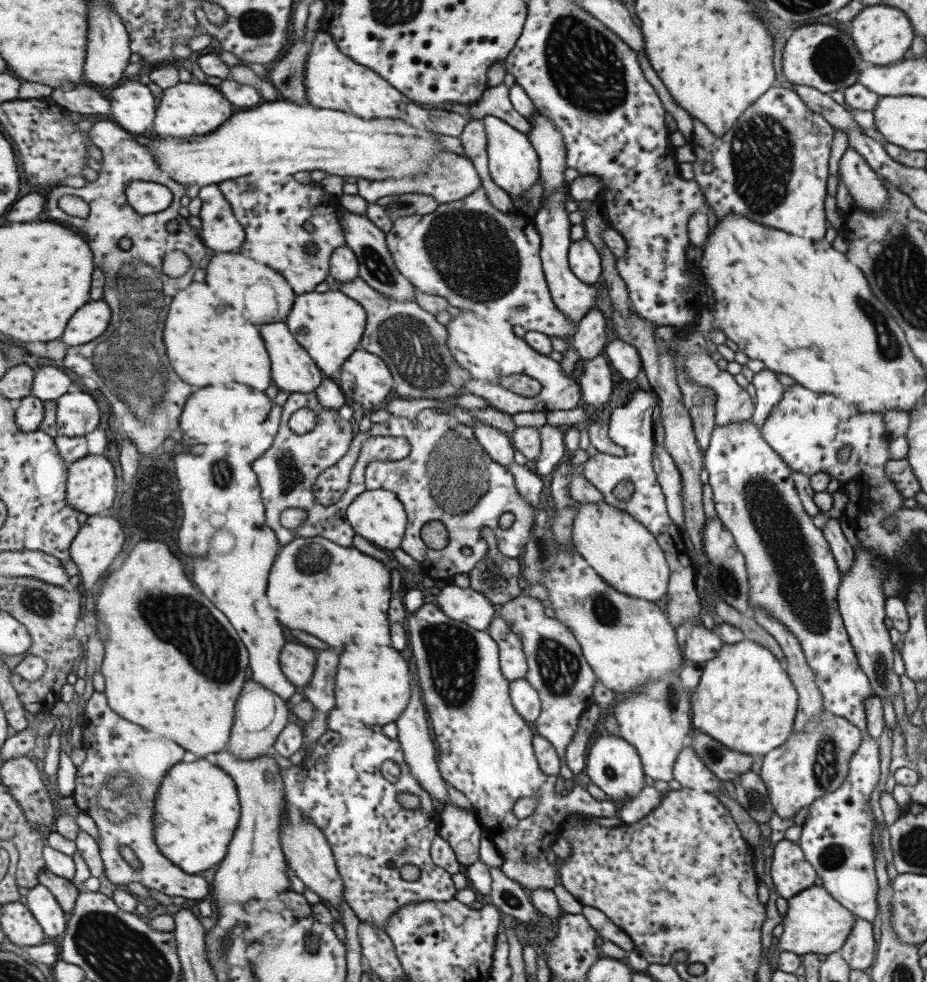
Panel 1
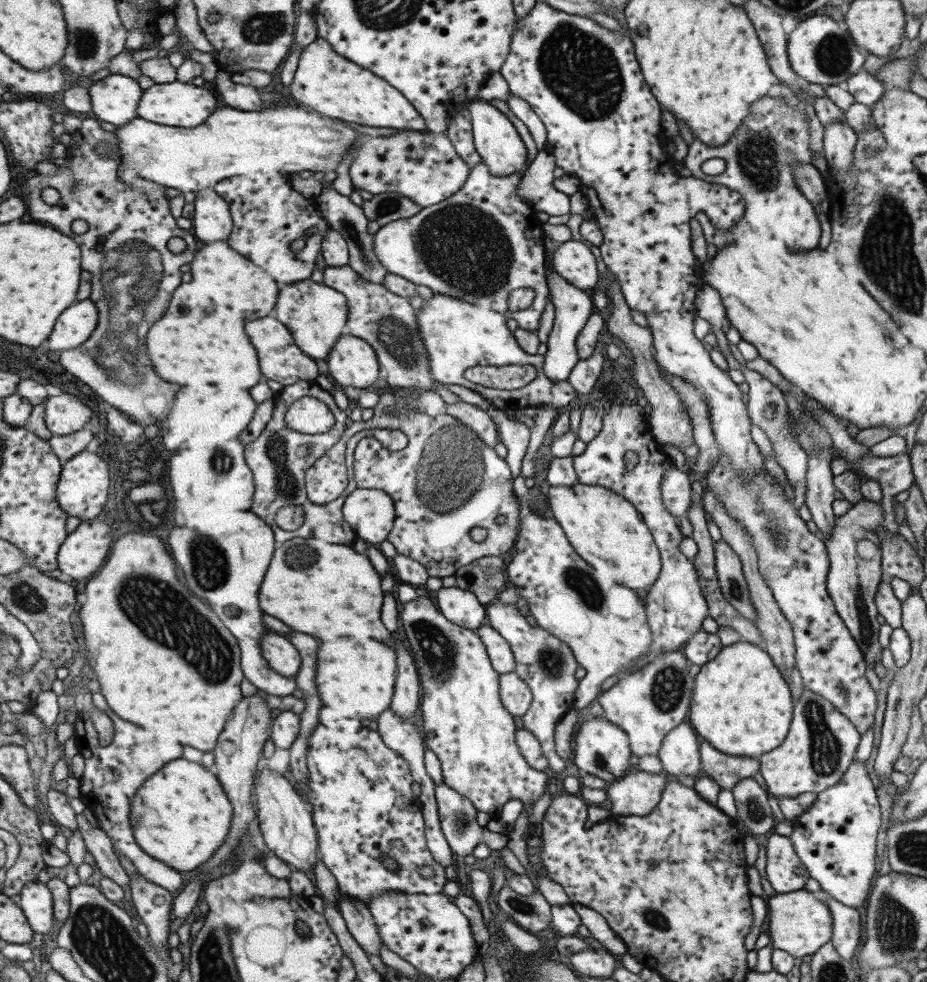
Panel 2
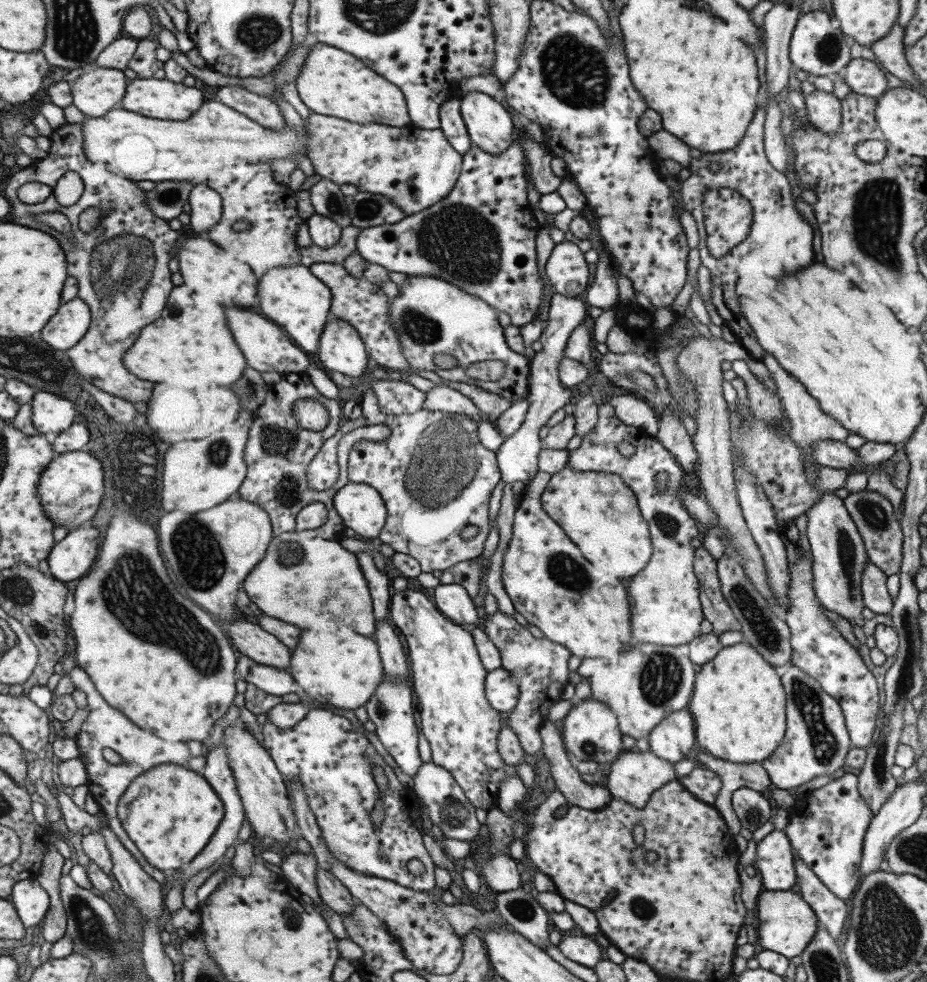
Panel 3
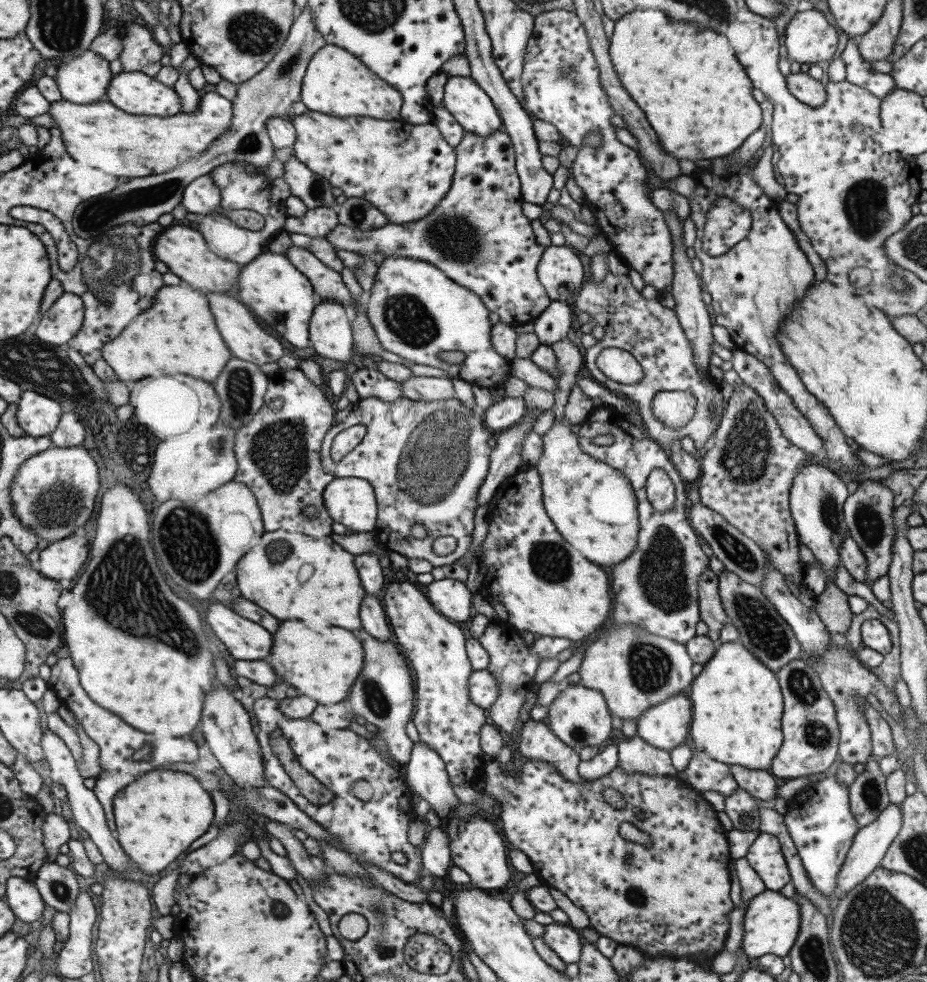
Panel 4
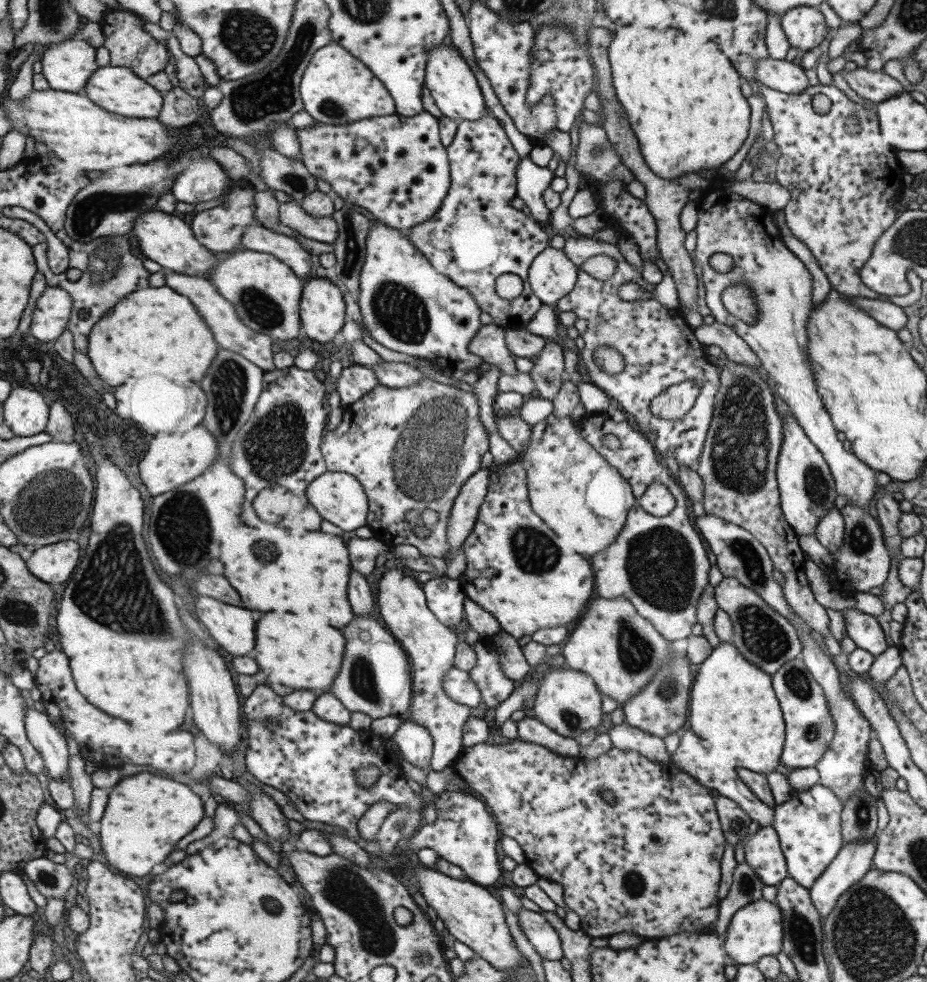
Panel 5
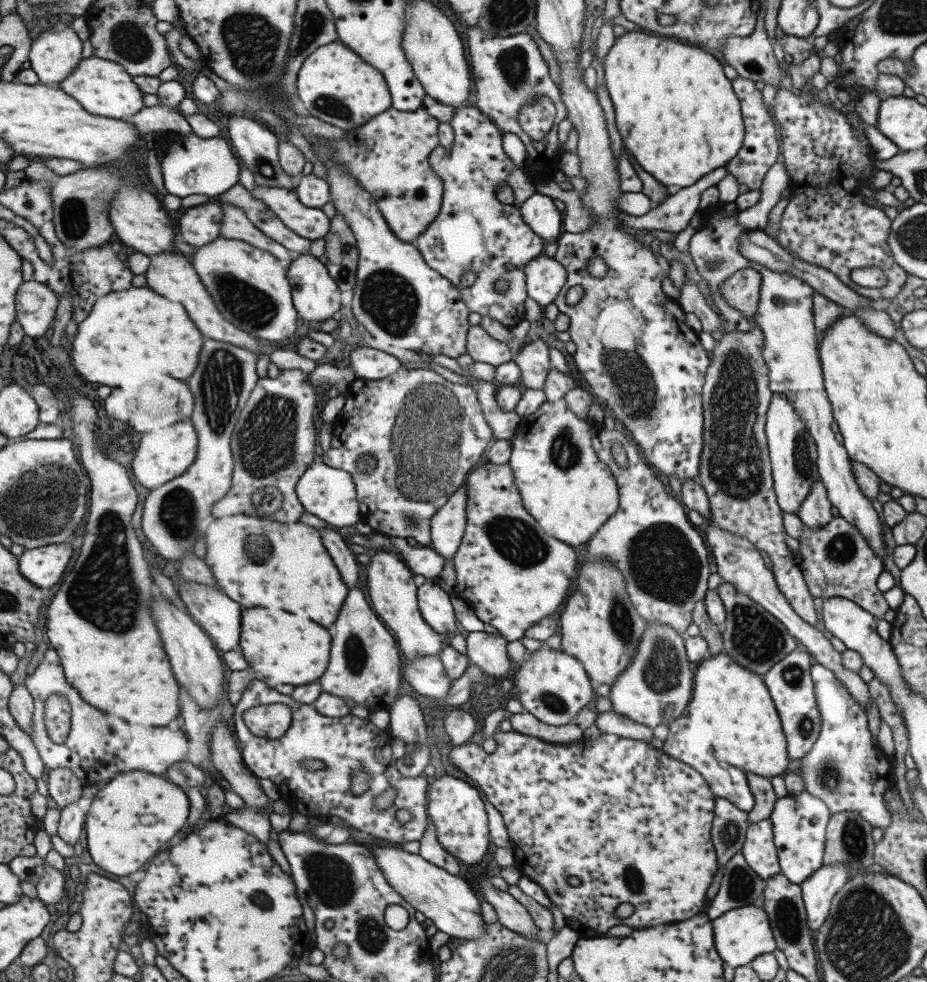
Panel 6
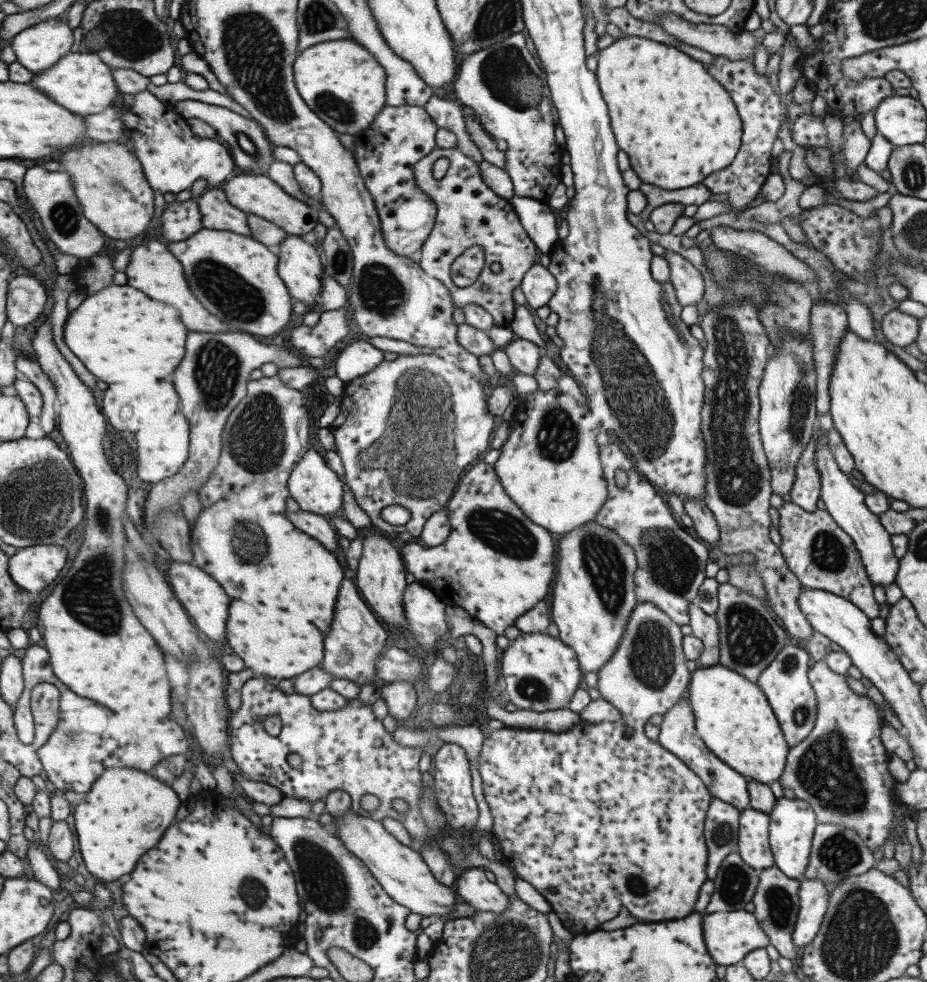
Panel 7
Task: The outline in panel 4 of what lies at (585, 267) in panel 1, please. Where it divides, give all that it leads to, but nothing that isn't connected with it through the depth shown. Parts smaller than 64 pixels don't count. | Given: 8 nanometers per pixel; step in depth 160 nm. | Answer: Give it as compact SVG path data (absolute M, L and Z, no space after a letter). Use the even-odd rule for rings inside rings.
M549 245L536 264L536 277L547 298L564 302L583 282L583 264L569 246Z

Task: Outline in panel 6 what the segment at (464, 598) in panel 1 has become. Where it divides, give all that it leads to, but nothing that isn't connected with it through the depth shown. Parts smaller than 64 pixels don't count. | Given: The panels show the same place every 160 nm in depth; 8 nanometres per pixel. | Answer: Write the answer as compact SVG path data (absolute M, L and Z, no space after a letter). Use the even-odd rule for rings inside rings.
M426 580L418 590L418 607L423 619L437 633L455 632L455 615L450 603L450 593L444 591L437 582Z

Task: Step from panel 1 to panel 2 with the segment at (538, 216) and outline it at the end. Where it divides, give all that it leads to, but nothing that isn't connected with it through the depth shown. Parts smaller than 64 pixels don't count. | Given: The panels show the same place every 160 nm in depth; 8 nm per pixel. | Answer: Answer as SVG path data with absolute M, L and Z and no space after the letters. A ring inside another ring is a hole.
M544 236L544 246L545 246L545 268L549 267L548 270L545 269L545 278L546 284L548 286L548 292L551 295L551 302L554 306L554 319L552 323L551 331L547 336L547 341L544 343L546 346L546 351L544 352L542 370L544 375L548 377L549 380L553 382L565 381L568 377L569 371L575 366L575 363L580 359L576 351L575 339L577 333L583 328L585 321L589 318L589 315L595 311L595 306L592 303L591 294L586 294L585 290L579 290L575 288L572 284L569 284L564 278L561 278L561 275L557 274L552 269L551 265L547 265L546 258L549 257L552 260L552 252L557 246L555 241L552 241L550 238Z

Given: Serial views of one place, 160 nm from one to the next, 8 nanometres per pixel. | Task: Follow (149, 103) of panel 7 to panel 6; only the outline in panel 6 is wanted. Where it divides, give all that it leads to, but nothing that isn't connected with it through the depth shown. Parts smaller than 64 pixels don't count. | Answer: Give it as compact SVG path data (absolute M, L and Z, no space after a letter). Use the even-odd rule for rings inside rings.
M160 131L159 133L162 137L155 149L162 153L160 166L163 184L170 194L181 198L191 194L204 194L209 200L213 200L239 183L241 164L229 139L203 138L177 131Z

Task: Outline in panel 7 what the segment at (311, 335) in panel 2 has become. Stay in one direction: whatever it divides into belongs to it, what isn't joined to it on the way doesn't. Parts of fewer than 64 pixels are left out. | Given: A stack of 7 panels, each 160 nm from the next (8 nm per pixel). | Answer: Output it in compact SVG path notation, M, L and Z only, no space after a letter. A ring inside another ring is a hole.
M202 229L187 240L168 244L184 265L185 276L197 298L209 312L228 324L230 330L259 336L279 334L295 314L295 298L291 298L285 281L279 278L280 255L273 254L266 244L253 237Z

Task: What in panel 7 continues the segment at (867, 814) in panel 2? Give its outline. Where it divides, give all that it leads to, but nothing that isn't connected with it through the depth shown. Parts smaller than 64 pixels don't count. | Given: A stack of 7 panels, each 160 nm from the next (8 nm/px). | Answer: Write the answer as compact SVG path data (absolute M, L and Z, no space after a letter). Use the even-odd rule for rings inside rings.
M781 797L774 802L771 812L768 814L768 845L772 852L774 866L787 878L800 880L804 871L811 846L812 834L815 825L814 811L804 800L787 799Z

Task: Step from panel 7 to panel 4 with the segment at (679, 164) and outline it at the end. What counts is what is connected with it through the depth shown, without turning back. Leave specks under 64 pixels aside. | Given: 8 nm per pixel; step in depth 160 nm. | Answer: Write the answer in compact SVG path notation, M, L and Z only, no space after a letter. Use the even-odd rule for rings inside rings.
M651 10L629 12L615 22L609 38L608 53L621 87L643 111L662 149L678 161L685 158L703 165L728 156L751 132L760 127L761 111L752 97L751 81L737 62L725 37L719 36L717 32L673 21Z

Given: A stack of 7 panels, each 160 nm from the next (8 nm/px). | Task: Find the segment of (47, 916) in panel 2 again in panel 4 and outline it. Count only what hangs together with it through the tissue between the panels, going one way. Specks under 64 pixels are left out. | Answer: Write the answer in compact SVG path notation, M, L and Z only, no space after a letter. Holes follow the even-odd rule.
M11 877L7 881L5 900L19 920L25 923L35 922L43 916L44 896L34 881L21 877Z

